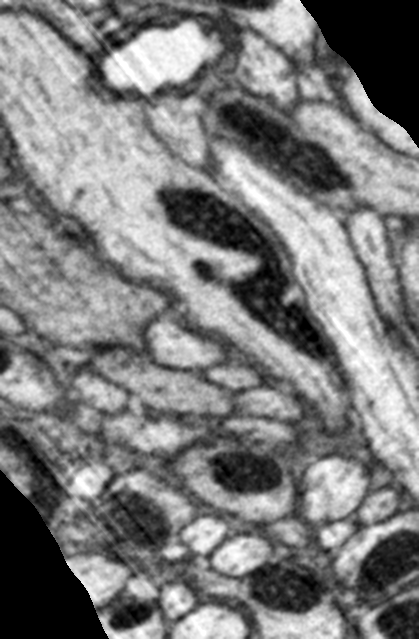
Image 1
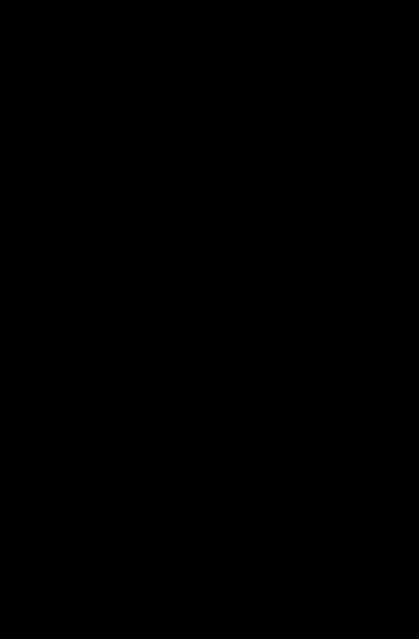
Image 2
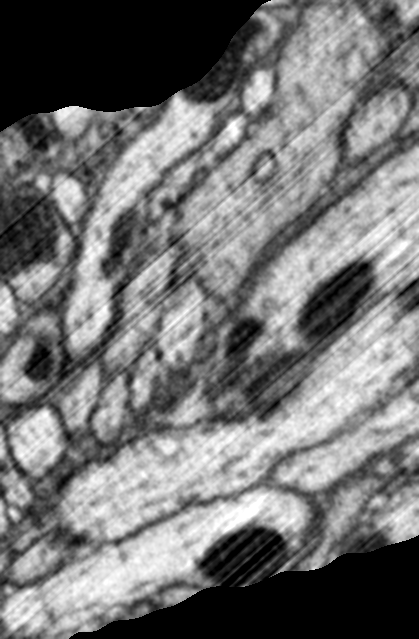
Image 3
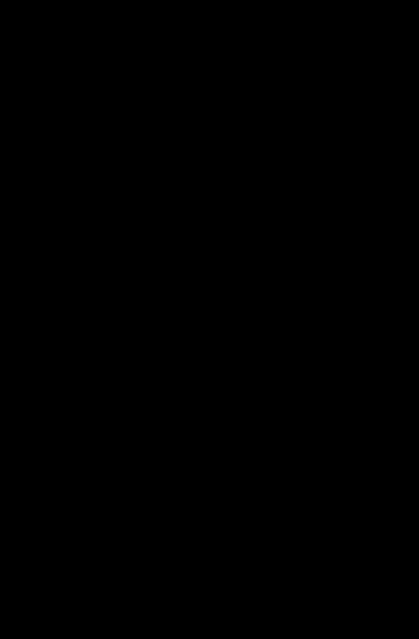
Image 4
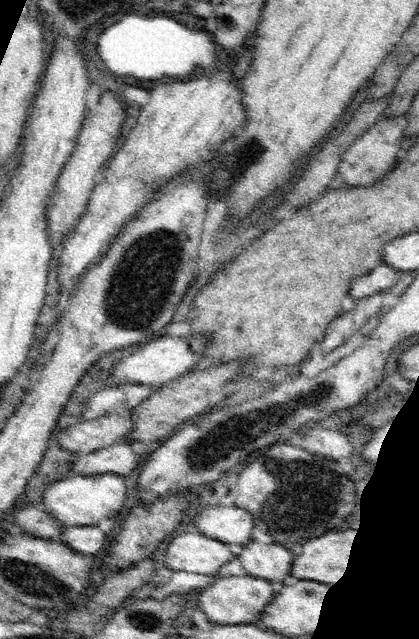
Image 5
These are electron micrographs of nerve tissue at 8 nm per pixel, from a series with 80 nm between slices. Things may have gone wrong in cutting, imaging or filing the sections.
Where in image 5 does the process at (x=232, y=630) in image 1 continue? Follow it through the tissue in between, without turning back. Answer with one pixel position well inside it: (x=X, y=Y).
(x=235, y=598)

